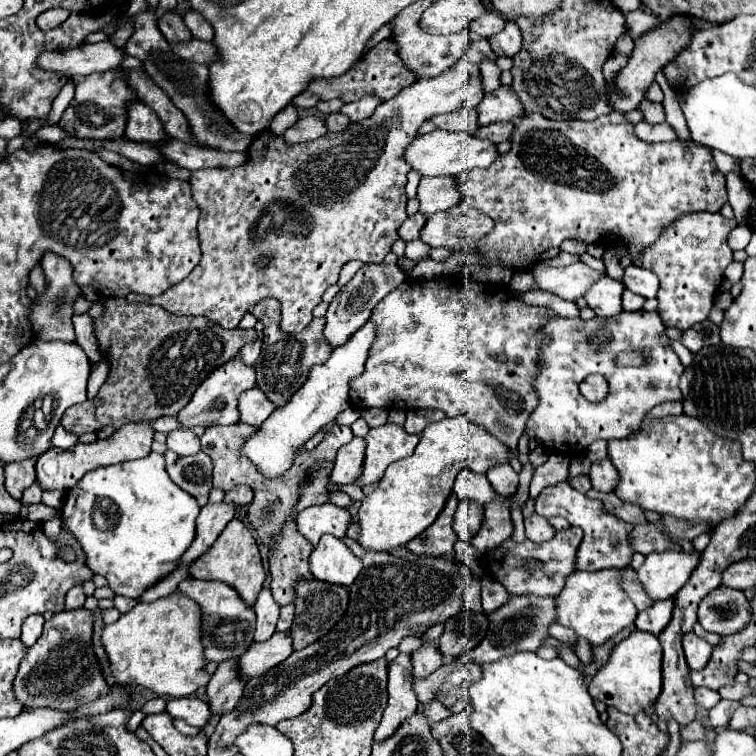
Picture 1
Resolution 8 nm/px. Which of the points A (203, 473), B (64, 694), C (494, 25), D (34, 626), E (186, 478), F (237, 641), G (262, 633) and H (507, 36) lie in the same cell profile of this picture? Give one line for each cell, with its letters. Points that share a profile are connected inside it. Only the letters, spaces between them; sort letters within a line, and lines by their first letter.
A E
B
C
D
F
G
H

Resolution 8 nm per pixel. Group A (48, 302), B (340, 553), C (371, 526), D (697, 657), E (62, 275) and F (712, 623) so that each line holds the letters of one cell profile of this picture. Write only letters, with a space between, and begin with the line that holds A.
A E
B
C
D
F

